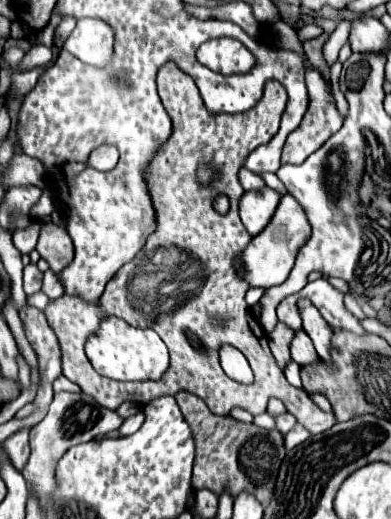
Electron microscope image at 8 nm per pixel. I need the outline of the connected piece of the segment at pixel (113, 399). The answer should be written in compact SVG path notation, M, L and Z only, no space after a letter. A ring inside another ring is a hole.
M168 61L158 71L158 95L172 119L172 135L150 159L144 175L156 211L156 231L148 237L132 263L126 263L108 281L98 303L86 303L70 295L48 303L44 315L52 323L52 331L60 341L62 371L106 409L116 409L124 401L146 405L156 397L188 391L200 397L214 415L230 415L234 407L260 415L266 411L268 399L276 397L300 425L312 435L318 435L336 423L334 413L322 411L304 389L296 389L286 381L270 353L266 333L260 323L254 321L252 311L244 301L248 283L240 281L234 269L234 257L238 257L252 239L238 217L238 201L244 193L238 181L238 171L258 145L268 143L278 133L280 117L288 101L286 89L278 81L268 81L264 97L250 111L238 115L212 115L206 109L194 79L176 67L174 61ZM200 165L208 165L216 173L212 183L202 183L198 179ZM218 193L230 197L230 211L226 215L216 213L212 207ZM106 315L120 317L130 325L154 327L170 349L170 367L158 381L120 383L94 371L84 353L84 343ZM222 343L230 343L244 353L256 377L252 385L240 385L228 379L222 371L218 361Z

